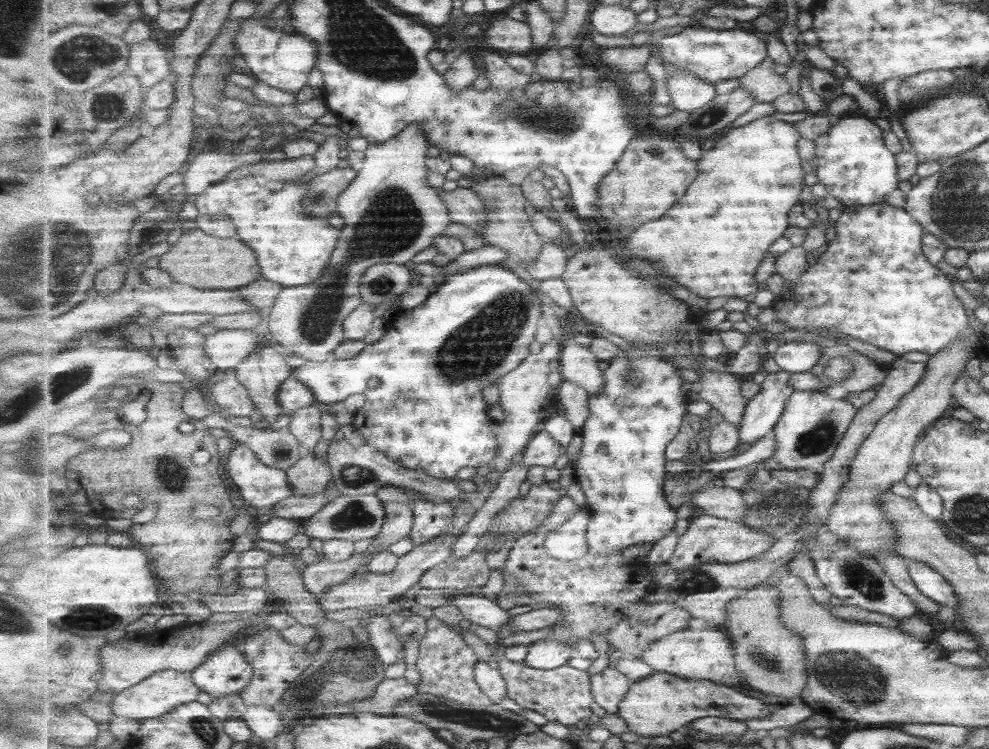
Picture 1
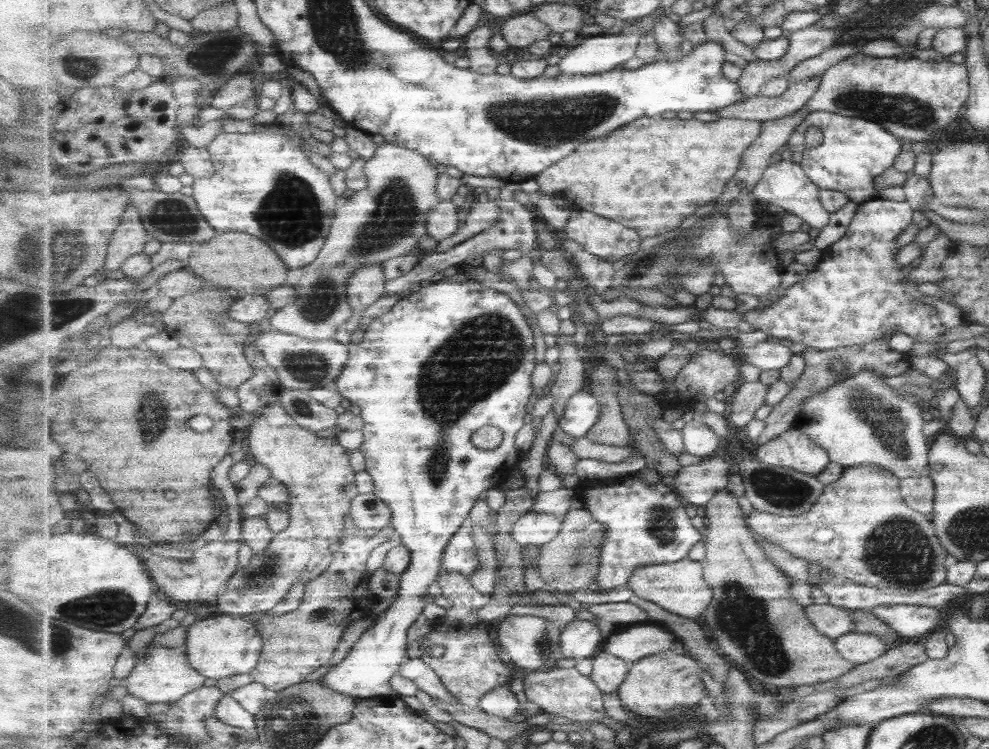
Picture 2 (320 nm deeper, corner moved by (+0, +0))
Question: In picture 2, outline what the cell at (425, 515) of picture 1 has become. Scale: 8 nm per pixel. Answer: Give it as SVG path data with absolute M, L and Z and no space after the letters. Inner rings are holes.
M467 522L446 546L442 554L442 568L447 572L455 572L468 579L479 568L478 548L474 543L472 527Z

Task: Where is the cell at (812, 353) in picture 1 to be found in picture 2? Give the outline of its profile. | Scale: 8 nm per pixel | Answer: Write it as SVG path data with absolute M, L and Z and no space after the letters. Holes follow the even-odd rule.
M772 338L752 347L743 347L740 353L747 364L752 364L761 371L782 369L789 364L791 357L795 354L791 352L789 346L783 346L779 340Z

